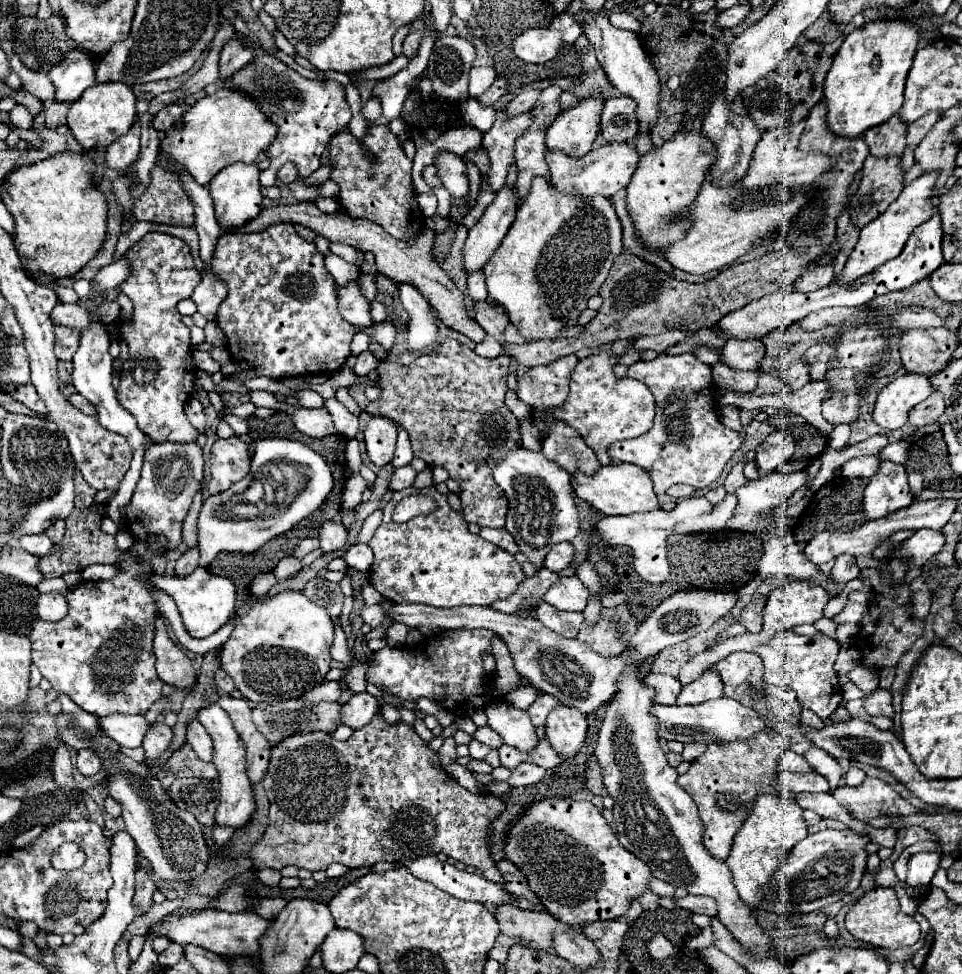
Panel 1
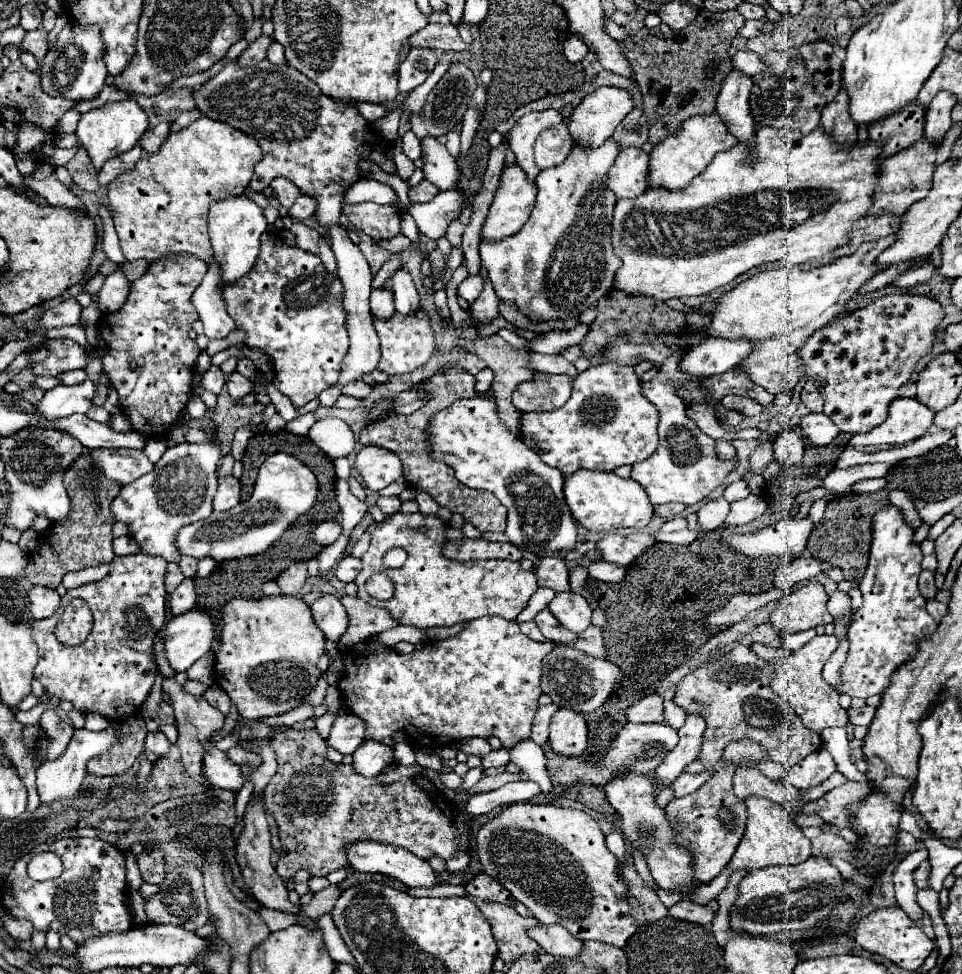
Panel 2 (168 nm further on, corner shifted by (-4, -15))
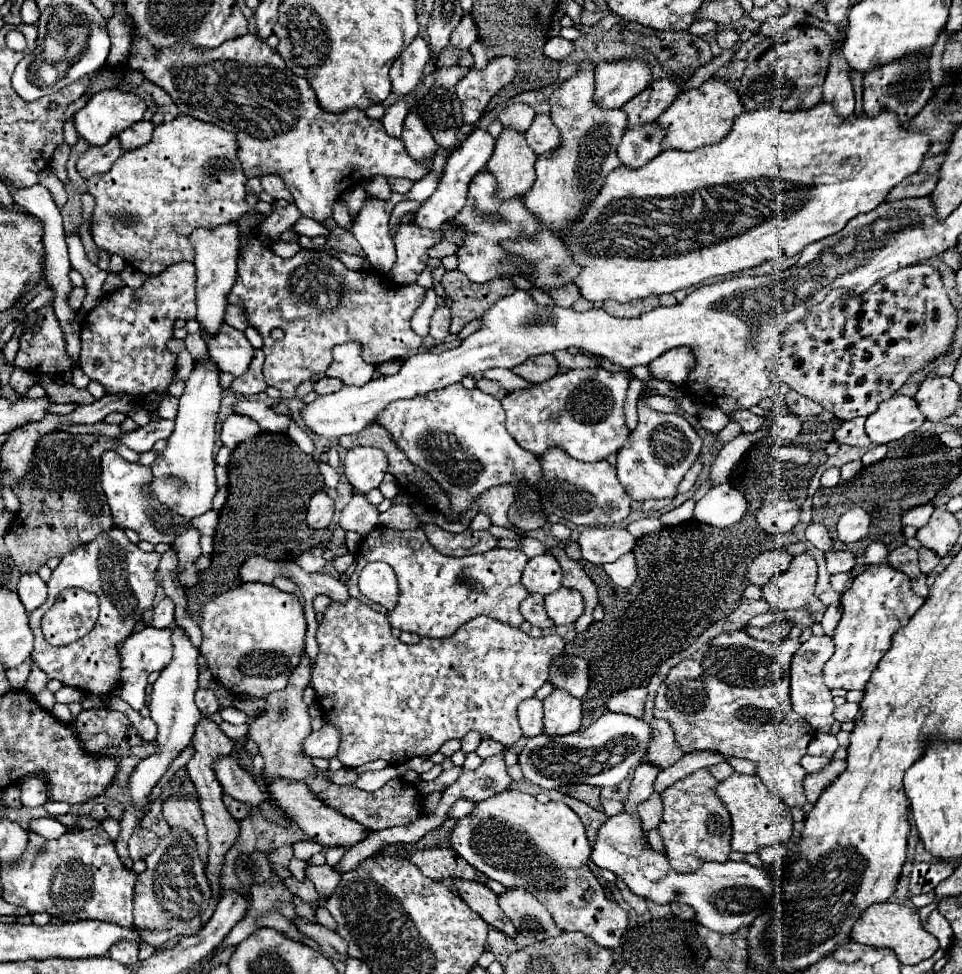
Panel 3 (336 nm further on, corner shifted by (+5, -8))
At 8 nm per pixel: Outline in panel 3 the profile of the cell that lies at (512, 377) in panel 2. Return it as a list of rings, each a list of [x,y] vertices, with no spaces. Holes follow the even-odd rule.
[[[541,354],[525,360],[517,368],[513,368],[513,372],[527,382],[545,382],[559,372],[559,364],[553,354]]]

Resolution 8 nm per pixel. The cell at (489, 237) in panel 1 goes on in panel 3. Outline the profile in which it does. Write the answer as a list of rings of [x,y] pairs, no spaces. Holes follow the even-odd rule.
[[[503,128],[503,132],[497,138],[495,152],[493,152],[491,160],[487,162],[487,170],[491,170],[499,182],[497,196],[499,198],[523,196],[535,182],[535,160],[537,160],[537,156],[525,142],[525,134],[521,134],[519,130],[513,130],[513,128]]]

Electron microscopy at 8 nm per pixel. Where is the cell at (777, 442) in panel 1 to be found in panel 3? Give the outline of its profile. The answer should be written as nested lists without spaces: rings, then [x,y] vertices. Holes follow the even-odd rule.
[[[785,414],[771,424],[771,436],[779,438],[781,442],[793,442],[801,432],[801,420],[795,414]]]

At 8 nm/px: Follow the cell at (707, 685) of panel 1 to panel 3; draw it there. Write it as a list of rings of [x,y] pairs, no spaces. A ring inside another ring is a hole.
[[[641,764],[635,770],[627,798],[623,802],[623,812],[609,816],[607,822],[599,828],[597,840],[593,844],[591,860],[605,870],[611,870],[621,878],[627,888],[655,904],[683,902],[695,908],[697,920],[719,934],[731,934],[741,926],[749,926],[759,912],[765,910],[769,898],[775,892],[773,874],[769,868],[755,868],[747,862],[705,862],[695,872],[675,872],[669,866],[665,852],[657,852],[649,846],[647,836],[643,834],[643,822],[637,812],[637,806],[653,794],[653,780],[657,778],[659,768],[651,764]]]

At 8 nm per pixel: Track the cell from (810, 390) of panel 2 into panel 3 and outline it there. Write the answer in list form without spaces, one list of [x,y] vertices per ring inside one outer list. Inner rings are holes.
[[[789,390],[787,392],[787,408],[791,414],[797,414],[797,416],[815,416],[815,414],[821,414],[823,408],[819,404],[815,404],[813,400]]]

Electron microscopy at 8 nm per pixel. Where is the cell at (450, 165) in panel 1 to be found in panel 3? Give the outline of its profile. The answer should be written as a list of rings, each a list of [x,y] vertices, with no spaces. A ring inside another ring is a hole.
[[[409,110],[409,114],[405,116],[401,138],[405,142],[407,152],[415,160],[427,160],[437,152],[437,144],[435,144],[433,136],[429,136],[429,130],[425,128],[421,118],[413,110]]]

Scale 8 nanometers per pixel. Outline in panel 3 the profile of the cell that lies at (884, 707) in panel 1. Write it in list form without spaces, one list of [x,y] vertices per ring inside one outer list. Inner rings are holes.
[[[845,702],[843,706],[837,706],[835,712],[833,712],[833,718],[839,720],[839,722],[851,722],[855,720],[859,712],[859,704],[851,704],[851,702]]]

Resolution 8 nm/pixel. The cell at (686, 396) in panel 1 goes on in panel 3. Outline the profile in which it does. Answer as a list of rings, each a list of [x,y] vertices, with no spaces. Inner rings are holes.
[[[645,396],[637,402],[639,424],[617,454],[617,478],[631,496],[643,502],[649,498],[675,498],[677,484],[693,466],[701,450],[701,438],[679,414],[661,414],[645,406]]]

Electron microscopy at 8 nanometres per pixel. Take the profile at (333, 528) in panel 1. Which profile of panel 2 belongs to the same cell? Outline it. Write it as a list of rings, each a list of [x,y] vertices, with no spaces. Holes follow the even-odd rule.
[[[328,519],[328,521],[324,521],[324,523],[320,523],[320,525],[316,527],[316,531],[314,531],[314,541],[316,541],[318,545],[322,545],[322,547],[328,547],[328,545],[332,545],[332,543],[338,539],[340,531],[342,531],[342,529],[340,529],[338,521]]]

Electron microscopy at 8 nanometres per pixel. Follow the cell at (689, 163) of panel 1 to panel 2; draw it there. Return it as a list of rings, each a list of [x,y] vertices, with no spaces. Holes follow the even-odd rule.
[[[696,115],[696,119],[688,119],[682,127],[666,137],[658,147],[650,153],[650,171],[648,171],[648,187],[650,189],[666,189],[680,191],[688,187],[694,177],[698,177],[716,157],[716,153],[728,151],[736,145],[736,139],[726,131],[718,115]]]

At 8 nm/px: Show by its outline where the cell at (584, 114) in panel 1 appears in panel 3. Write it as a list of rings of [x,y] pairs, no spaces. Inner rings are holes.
[[[641,58],[603,62],[595,70],[595,100],[605,108],[621,108],[651,84],[651,68]]]

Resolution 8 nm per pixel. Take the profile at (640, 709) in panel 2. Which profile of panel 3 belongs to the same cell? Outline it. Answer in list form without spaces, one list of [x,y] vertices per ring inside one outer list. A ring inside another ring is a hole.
[[[645,686],[627,688],[627,690],[621,690],[621,692],[613,694],[613,696],[607,700],[607,710],[641,718],[641,716],[643,716],[645,698],[647,698],[647,688],[645,688]]]

